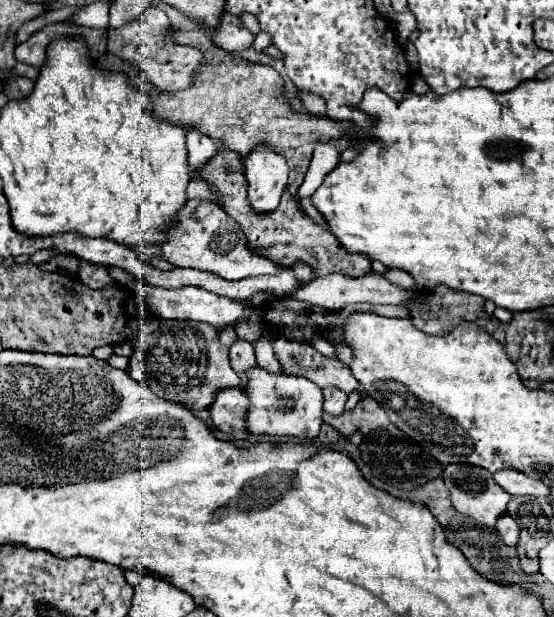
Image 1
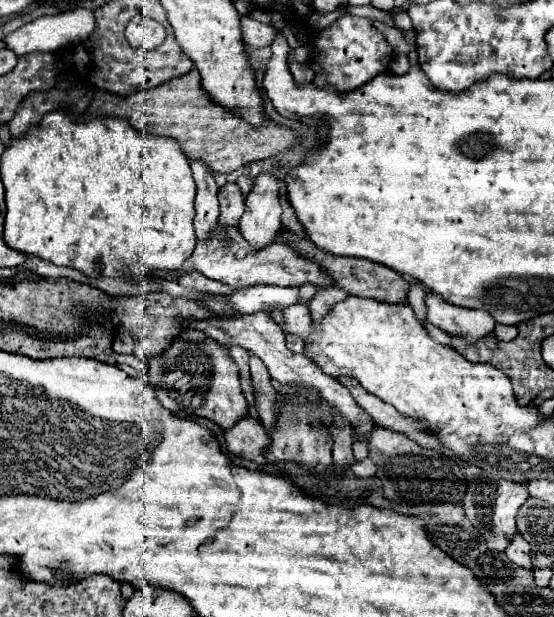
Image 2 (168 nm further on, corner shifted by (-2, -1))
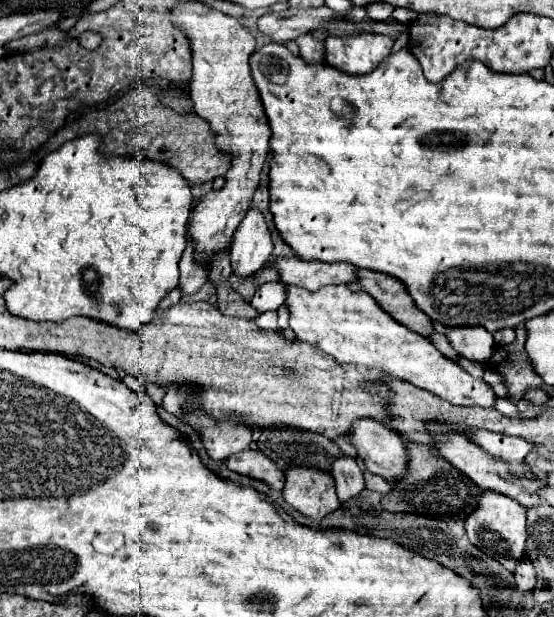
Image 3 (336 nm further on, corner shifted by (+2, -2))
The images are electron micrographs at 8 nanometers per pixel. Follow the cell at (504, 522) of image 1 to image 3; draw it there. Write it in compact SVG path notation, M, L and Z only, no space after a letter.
M522 559L522 561L520 561L514 579L516 579L516 587L518 587L520 591L532 591L532 589L534 589L534 585L536 585L536 575L534 575L534 567L532 567L532 563L530 563L528 559Z

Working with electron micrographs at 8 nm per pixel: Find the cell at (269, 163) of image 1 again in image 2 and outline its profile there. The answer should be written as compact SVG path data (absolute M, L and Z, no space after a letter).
M270 172L258 174L246 196L246 212L240 218L240 232L254 248L264 248L276 240L282 228L282 208L278 198L278 178Z

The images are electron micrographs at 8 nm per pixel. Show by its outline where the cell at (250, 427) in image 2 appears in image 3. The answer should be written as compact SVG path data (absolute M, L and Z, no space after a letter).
M248 449L248 451L242 451L242 453L226 459L224 463L234 473L264 481L276 491L284 489L284 473L266 455L262 455L260 451Z

